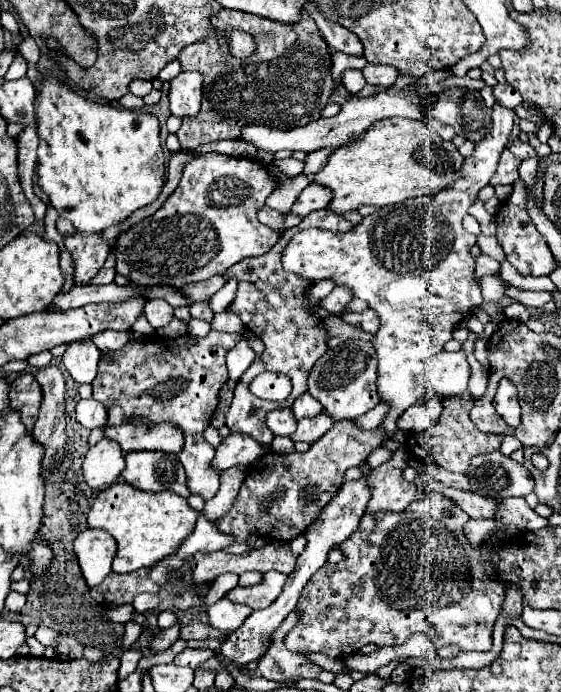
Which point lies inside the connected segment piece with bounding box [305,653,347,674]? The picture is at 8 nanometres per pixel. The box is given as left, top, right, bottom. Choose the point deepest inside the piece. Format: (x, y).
(336, 666)

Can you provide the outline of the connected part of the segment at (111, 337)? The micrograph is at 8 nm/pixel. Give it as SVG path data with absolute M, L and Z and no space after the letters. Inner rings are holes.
M104 331L100 335L94 335L92 341L100 351L118 351L122 345L128 343L128 333L124 331Z

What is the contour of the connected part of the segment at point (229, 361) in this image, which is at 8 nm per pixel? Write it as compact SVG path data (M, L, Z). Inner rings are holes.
M242 337L242 341L226 355L226 365L228 365L228 375L232 381L238 381L246 369L250 367L250 363L254 361L254 351L250 349L246 337Z

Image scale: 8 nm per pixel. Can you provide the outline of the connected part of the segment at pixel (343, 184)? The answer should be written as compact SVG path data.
M384 119L380 123L374 123L362 139L348 143L346 147L336 149L328 165L318 171L312 179L316 183L324 183L324 187L332 187L332 203L328 205L330 211L342 215L346 211L354 211L360 205L394 205L400 201L406 201L410 197L422 197L422 195L436 195L436 191L442 191L450 183L458 179L458 173L464 165L464 157L458 153L456 145L452 141L444 141L438 133L426 127L424 121L412 121L412 119Z

